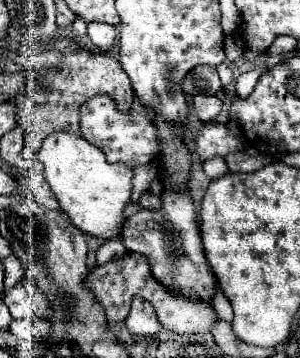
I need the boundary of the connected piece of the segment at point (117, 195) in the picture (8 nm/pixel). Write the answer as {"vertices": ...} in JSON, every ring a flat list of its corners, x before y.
{"vertices":[[56,130,44,140,40,160,44,164,44,178,56,194,60,210,78,230,102,240,122,234,122,226,126,224,124,208,132,196,134,172,130,166,108,162,94,144,62,130]]}

